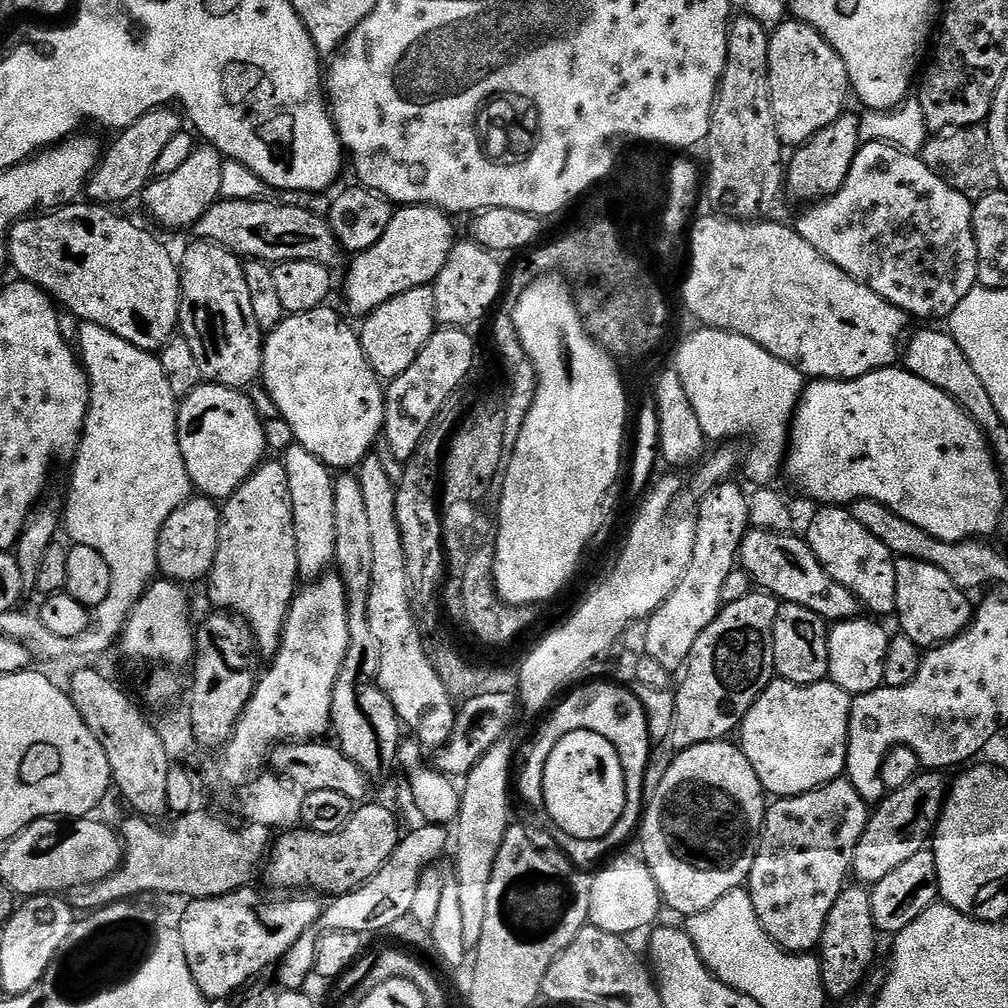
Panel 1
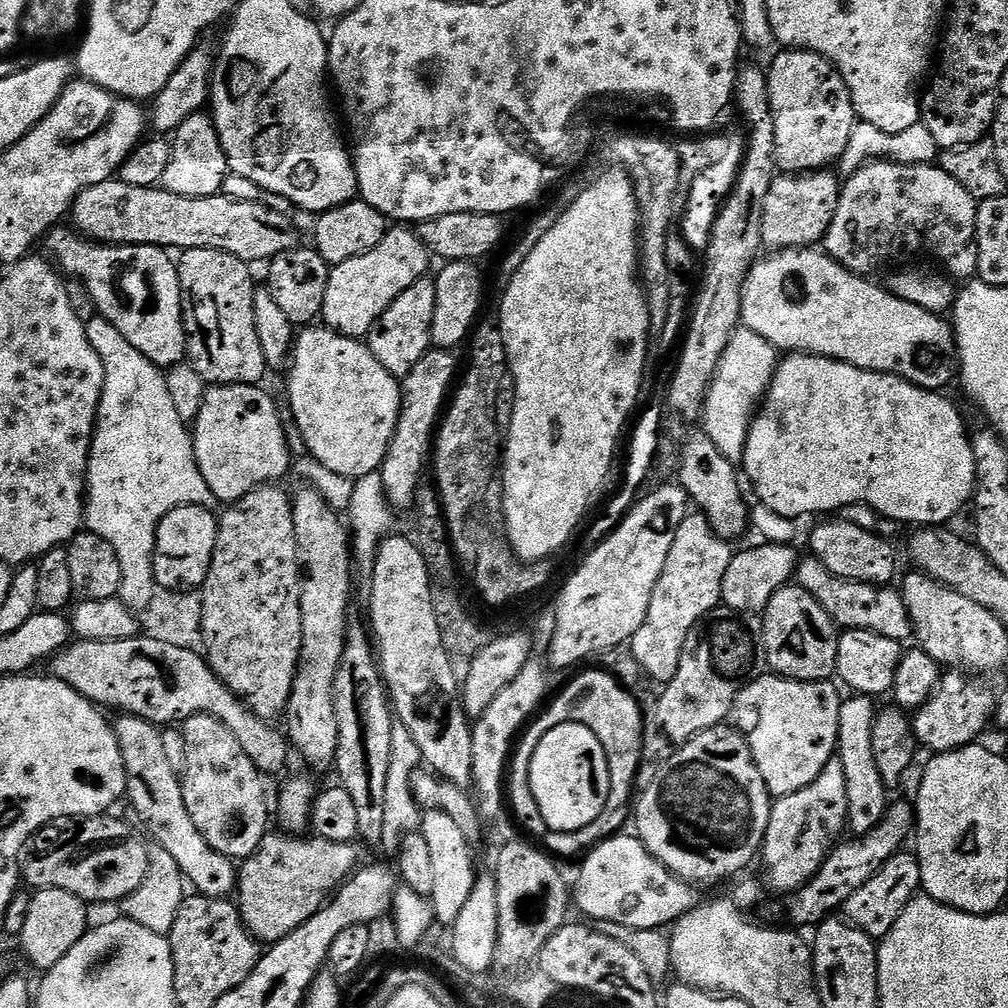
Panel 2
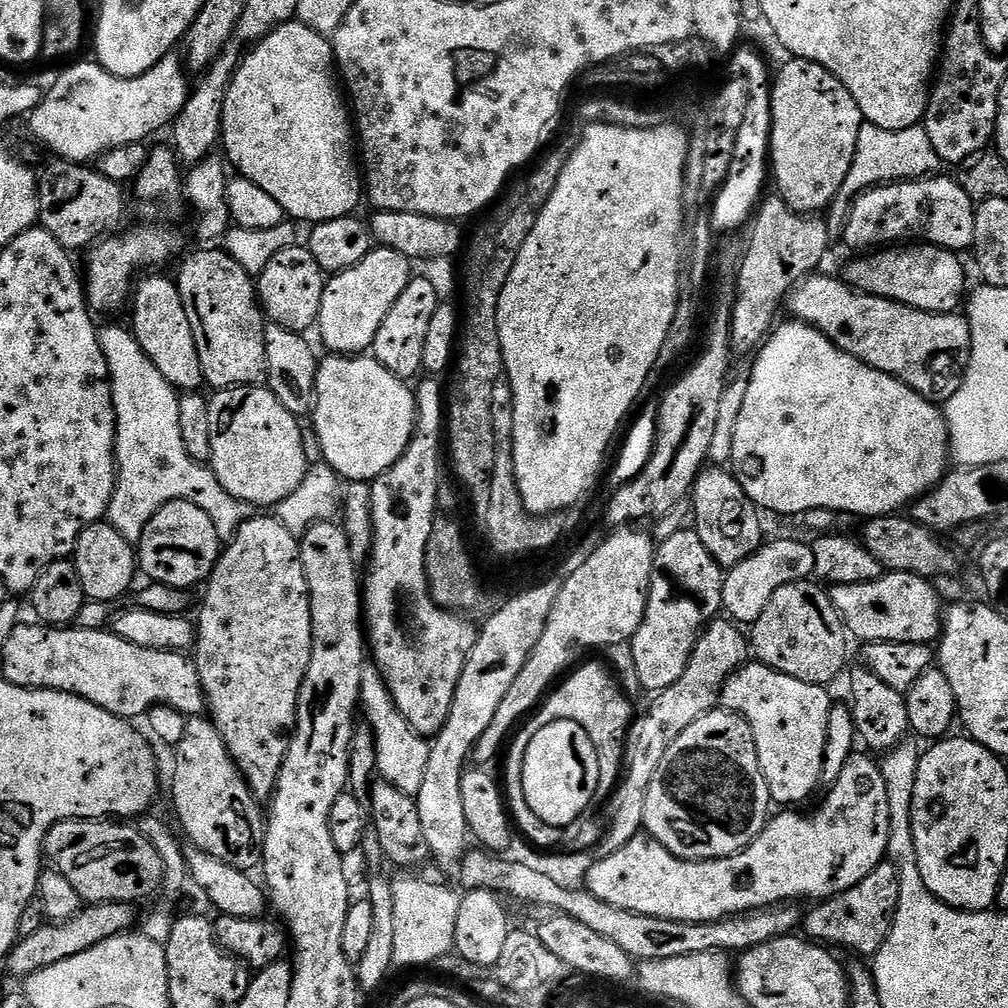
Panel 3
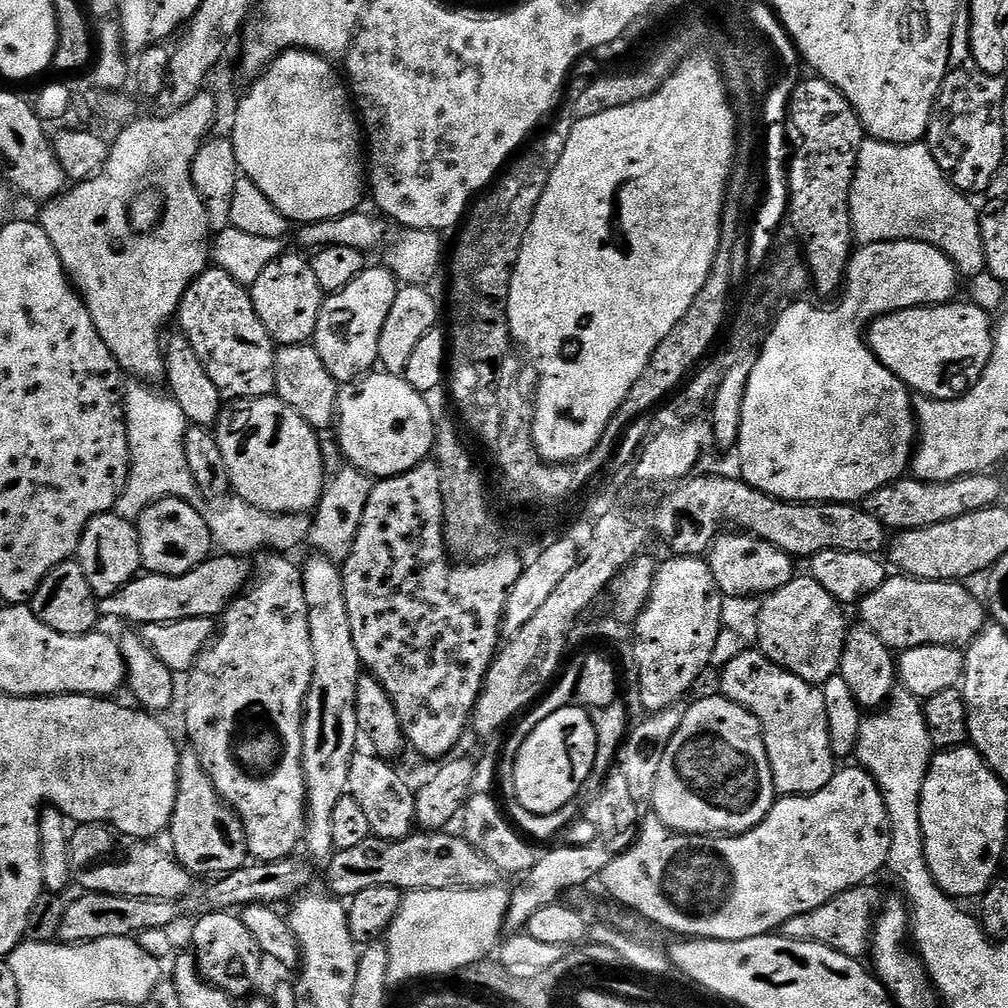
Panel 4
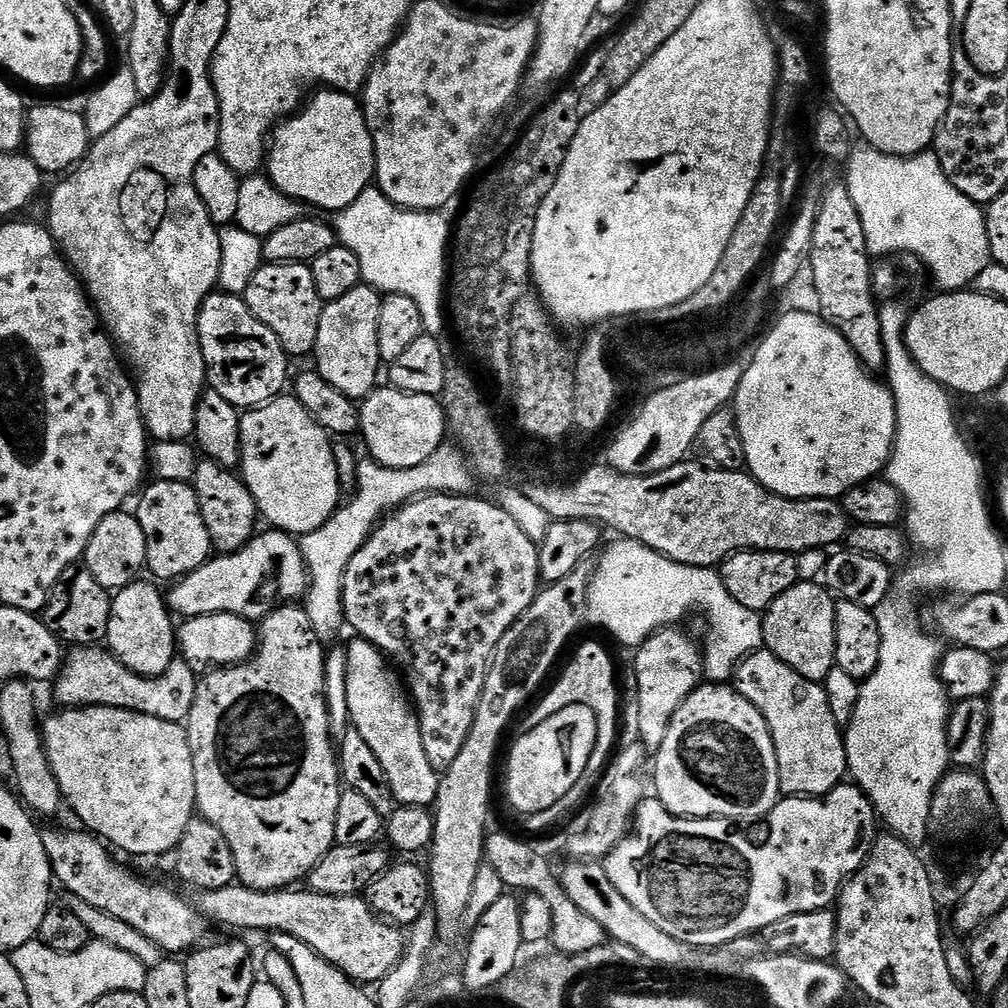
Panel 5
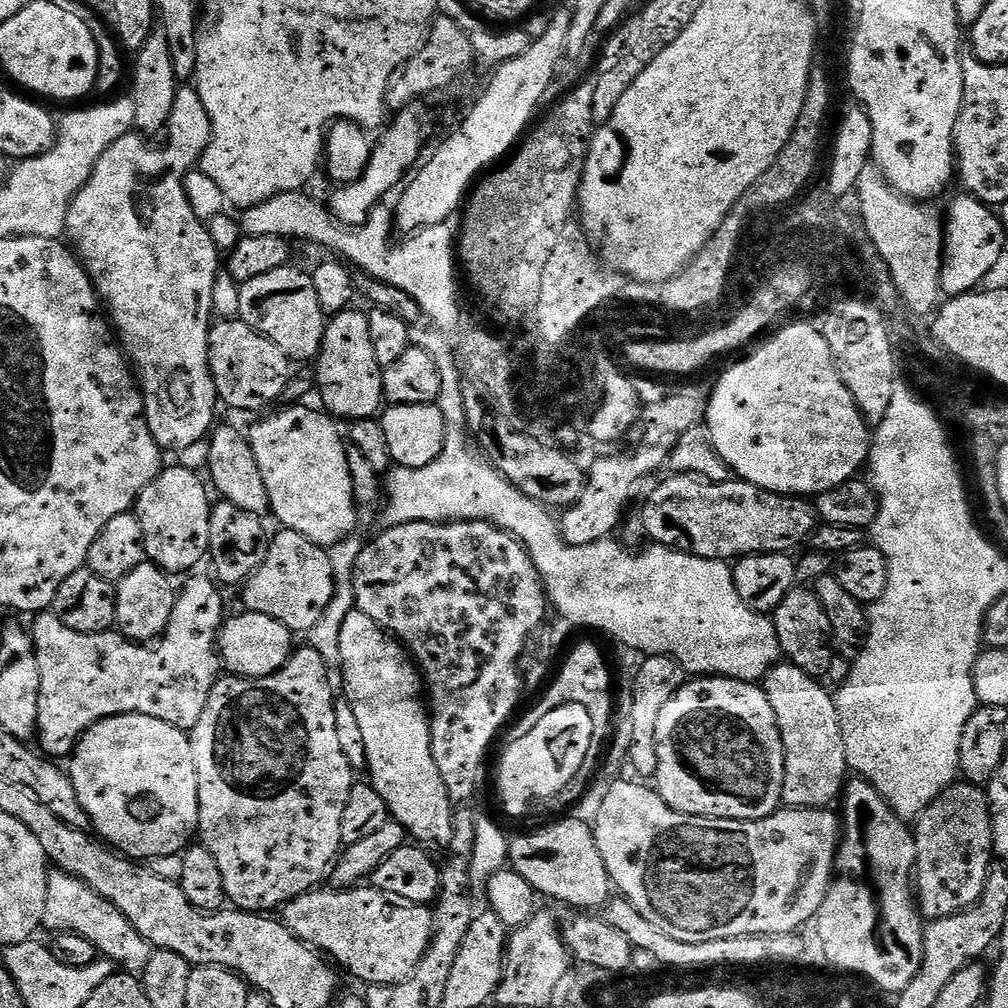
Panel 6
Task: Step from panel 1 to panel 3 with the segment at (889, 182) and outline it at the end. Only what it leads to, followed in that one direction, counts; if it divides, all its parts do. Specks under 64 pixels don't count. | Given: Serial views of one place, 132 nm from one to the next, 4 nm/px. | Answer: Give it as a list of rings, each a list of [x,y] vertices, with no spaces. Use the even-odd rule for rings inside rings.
[[[933,174],[922,180],[885,182],[860,193],[852,201],[844,221],[845,245],[862,250],[880,250],[901,242],[919,242],[957,254],[974,245],[976,205],[959,179]]]

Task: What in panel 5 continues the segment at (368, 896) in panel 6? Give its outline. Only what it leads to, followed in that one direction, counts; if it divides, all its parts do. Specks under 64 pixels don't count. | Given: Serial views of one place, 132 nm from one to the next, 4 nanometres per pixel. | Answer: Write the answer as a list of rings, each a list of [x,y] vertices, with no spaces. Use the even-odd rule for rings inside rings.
[[[233,882],[218,890],[204,890],[194,900],[194,907],[205,920],[224,928],[241,928],[244,932],[294,934],[310,950],[322,954],[326,962],[338,966],[364,986],[382,981],[403,957],[406,936],[399,927],[385,922],[373,912],[367,899],[360,896],[327,896],[311,890],[263,892]]]

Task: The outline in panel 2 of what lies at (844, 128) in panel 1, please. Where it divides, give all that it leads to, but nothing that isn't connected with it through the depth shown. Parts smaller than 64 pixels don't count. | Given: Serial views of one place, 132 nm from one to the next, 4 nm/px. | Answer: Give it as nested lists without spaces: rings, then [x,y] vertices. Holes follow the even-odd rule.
[[[832,170],[777,175],[762,206],[763,247],[778,253],[819,245],[834,222],[834,214],[838,214],[841,187],[841,177]]]

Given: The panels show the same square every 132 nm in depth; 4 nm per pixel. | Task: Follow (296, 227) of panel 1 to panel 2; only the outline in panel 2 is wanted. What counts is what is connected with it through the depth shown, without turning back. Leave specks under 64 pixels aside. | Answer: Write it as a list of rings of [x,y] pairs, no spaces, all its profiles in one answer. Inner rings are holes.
[[[119,178],[98,182],[98,186],[80,192],[70,209],[73,227],[87,239],[101,244],[153,244],[165,250],[187,250],[189,248],[209,248],[234,254],[234,258],[245,262],[264,260],[270,262],[292,248],[301,247],[302,237],[292,225],[291,219],[258,202],[231,200],[223,194],[206,198],[190,198],[168,192],[163,186],[143,188],[130,186]]]

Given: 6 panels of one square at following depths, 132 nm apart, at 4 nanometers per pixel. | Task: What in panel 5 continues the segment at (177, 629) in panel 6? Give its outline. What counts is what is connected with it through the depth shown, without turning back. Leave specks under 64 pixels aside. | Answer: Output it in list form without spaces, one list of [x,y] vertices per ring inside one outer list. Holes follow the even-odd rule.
[[[76,646],[63,657],[60,675],[54,681],[57,705],[64,708],[124,708],[141,712],[166,722],[180,724],[187,721],[194,706],[198,673],[182,658],[172,661],[160,676],[134,674],[111,652],[100,646]]]

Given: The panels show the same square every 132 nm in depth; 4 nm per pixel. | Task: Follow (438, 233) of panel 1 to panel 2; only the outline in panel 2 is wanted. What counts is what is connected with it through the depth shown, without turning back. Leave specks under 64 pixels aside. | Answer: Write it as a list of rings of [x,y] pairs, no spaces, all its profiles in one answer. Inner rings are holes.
[[[408,226],[389,227],[386,238],[370,250],[370,254],[362,254],[358,258],[350,258],[350,262],[335,265],[329,271],[328,285],[322,320],[327,327],[339,336],[364,338],[382,314],[402,294],[414,286],[414,282],[425,279],[429,275],[428,260],[430,253],[415,231]]]

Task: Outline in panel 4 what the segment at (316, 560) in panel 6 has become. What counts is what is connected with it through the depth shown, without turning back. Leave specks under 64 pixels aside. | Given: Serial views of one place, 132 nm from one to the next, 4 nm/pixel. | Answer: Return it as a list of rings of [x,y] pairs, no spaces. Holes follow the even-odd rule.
[[[213,555],[194,570],[181,576],[141,574],[118,594],[99,601],[101,617],[129,620],[132,624],[169,624],[186,618],[220,618],[229,604],[249,587],[247,559],[238,556]]]

